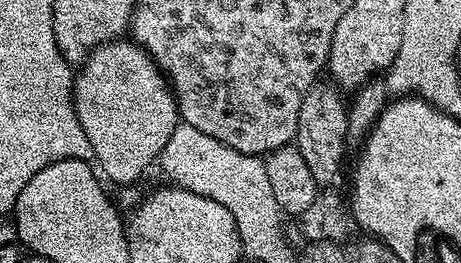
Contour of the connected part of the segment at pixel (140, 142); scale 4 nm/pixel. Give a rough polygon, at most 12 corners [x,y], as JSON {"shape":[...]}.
{"shape":[[128,38],[89,54],[72,102],[99,171],[132,184],[178,123]]}

